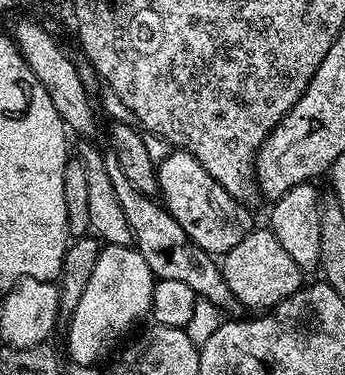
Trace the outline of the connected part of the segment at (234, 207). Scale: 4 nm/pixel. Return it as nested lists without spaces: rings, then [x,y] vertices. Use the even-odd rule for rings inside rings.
[[[176,148],[164,159],[158,162],[156,168],[156,185],[159,193],[164,193],[162,197],[163,205],[168,207],[169,212],[182,224],[182,232],[194,240],[198,248],[202,248],[206,253],[213,256],[223,256],[247,236],[250,223],[248,223],[249,207],[243,202],[239,202],[190,152]]]

